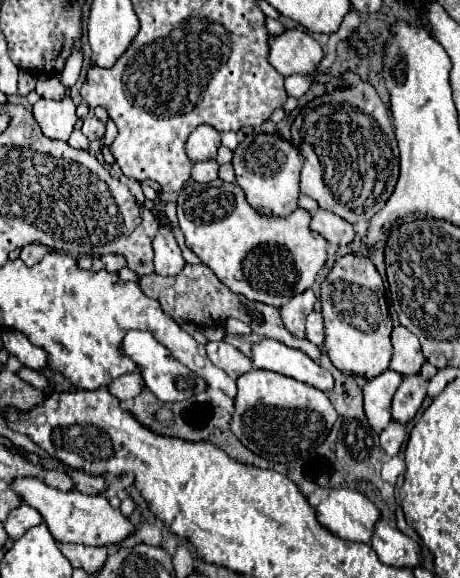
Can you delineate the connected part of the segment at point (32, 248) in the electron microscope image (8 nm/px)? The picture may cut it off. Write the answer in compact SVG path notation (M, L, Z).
M27 244L27 246L23 246L23 250L21 250L21 260L23 260L27 266L33 266L33 264L37 264L49 250L51 250L51 248L47 248L47 246L43 246L43 244Z

